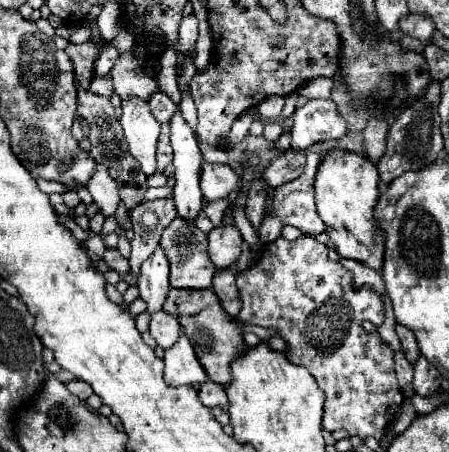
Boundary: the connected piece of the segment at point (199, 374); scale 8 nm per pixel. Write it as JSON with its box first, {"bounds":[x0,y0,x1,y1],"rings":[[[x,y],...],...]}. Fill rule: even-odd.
{"bounds":[164,335,208,387],"rings":[[[184,335],[182,339],[178,339],[178,343],[174,343],[174,347],[170,347],[170,351],[164,353],[164,363],[164,379],[172,387],[208,381],[208,373],[204,371],[202,363],[194,353],[194,347]]]}

